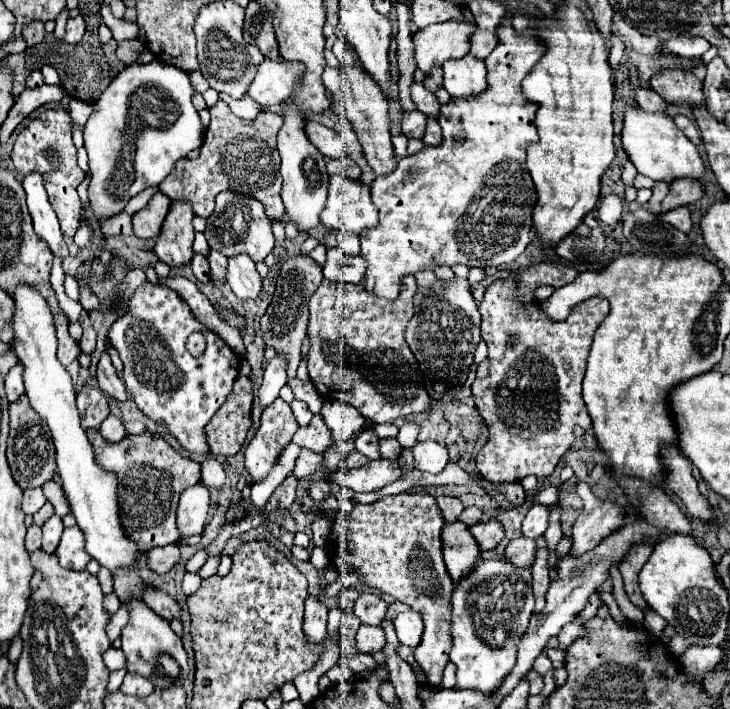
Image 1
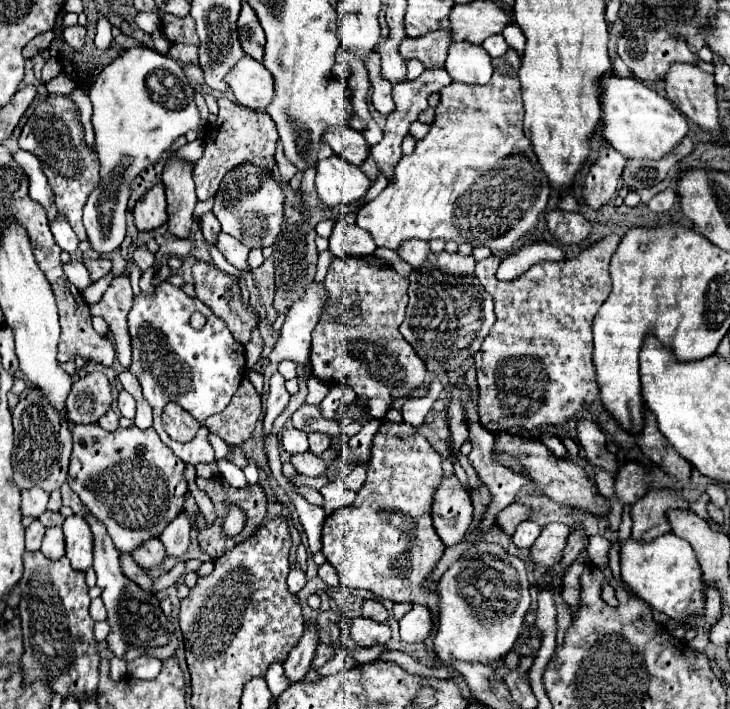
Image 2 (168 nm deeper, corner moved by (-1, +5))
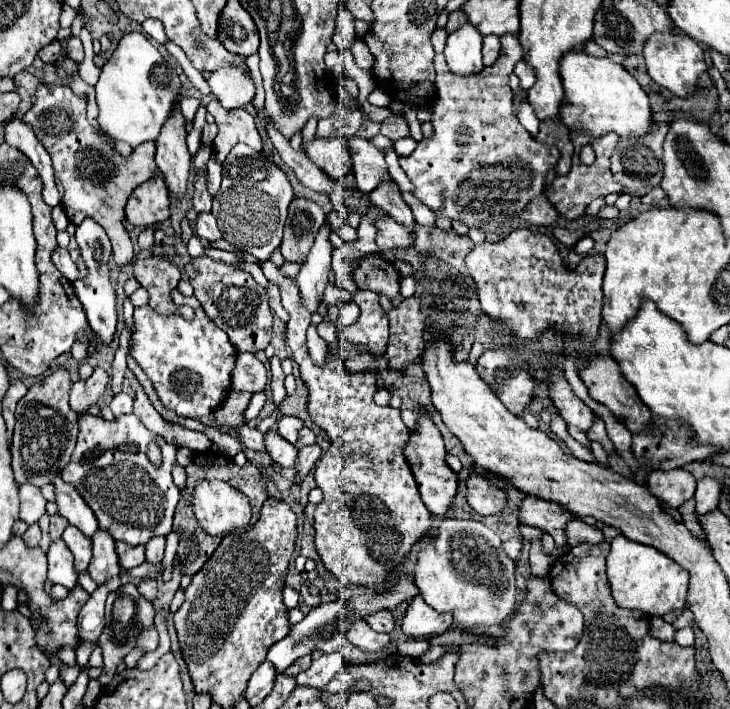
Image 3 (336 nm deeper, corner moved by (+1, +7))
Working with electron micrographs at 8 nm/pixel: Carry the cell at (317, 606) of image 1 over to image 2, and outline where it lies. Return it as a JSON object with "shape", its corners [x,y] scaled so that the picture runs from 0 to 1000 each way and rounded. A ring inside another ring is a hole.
{"shape":[[[419,883],[416,897],[411,900],[411,906],[405,908],[405,914],[395,922],[395,931],[389,934],[389,948],[392,948],[395,959],[397,959],[397,965],[411,962],[422,951],[425,934],[430,928],[430,917],[433,917],[436,906],[438,906],[436,886]]]}

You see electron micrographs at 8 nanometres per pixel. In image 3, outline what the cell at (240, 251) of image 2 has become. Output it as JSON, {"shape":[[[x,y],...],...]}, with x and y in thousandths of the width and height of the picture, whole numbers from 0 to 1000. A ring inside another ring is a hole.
{"shape":[[[271,302],[271,316],[268,316],[268,327],[277,339],[293,341],[293,339],[304,339],[304,327],[293,310],[290,302]]]}

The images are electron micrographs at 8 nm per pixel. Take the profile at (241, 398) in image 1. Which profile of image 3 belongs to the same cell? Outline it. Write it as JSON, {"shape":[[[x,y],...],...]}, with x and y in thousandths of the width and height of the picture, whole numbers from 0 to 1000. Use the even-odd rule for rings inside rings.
{"shape":[[[315,550],[315,556],[304,567],[304,573],[299,573],[299,578],[293,578],[293,601],[299,601],[304,609],[321,609],[326,601],[337,598],[334,581],[337,581],[340,570],[342,570],[342,556]]]}

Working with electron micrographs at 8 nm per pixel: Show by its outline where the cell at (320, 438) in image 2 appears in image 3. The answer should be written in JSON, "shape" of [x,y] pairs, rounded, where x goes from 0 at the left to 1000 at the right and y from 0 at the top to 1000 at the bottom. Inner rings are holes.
{"shape":[[[425,626],[425,629],[416,629],[411,638],[408,638],[408,657],[405,657],[405,666],[411,674],[416,674],[433,654],[433,649],[438,646],[438,629],[436,626]]]}

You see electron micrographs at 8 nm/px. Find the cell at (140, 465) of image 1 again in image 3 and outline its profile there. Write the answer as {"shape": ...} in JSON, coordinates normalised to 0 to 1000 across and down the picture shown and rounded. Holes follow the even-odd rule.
{"shape":[[[112,584],[107,601],[104,632],[99,649],[85,663],[85,677],[96,680],[118,705],[132,725],[137,745],[156,762],[181,770],[200,767],[208,756],[227,756],[236,750],[236,728],[247,705],[247,694],[236,680],[241,629],[197,604],[184,584],[156,590],[153,595],[145,595],[137,587]],[[205,623],[214,623],[222,635],[219,657],[211,657],[200,643]]]}

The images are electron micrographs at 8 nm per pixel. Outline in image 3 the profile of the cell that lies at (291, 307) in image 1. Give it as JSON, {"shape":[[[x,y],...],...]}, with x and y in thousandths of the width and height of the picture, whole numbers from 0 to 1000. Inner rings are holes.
{"shape":[[[403,279],[395,293],[389,336],[381,350],[389,361],[389,370],[405,370],[414,375],[444,313],[447,305],[433,285],[419,279]]]}

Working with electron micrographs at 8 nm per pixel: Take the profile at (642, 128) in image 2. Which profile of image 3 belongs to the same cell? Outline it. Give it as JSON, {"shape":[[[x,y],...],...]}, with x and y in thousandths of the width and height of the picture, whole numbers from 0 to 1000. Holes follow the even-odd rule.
{"shape":[[[789,71],[789,73],[778,73],[770,79],[767,107],[770,107],[773,130],[775,130],[775,141],[773,141],[773,152],[770,152],[770,169],[778,178],[778,183],[797,186],[808,195],[822,195],[822,192],[836,189],[836,186],[847,189],[849,195],[866,195],[866,192],[877,195],[877,192],[885,192],[893,186],[896,166],[893,166],[888,133],[882,130],[882,124],[874,118],[874,113],[855,93],[838,87],[836,82],[814,82],[797,71]]]}

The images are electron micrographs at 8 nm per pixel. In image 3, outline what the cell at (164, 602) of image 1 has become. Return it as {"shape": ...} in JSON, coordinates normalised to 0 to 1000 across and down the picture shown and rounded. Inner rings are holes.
{"shape":[[[137,748],[134,756],[126,756],[126,767],[129,767],[129,784],[126,784],[126,793],[121,798],[126,818],[132,824],[142,824],[145,818],[164,812],[167,798],[162,793],[156,759],[151,759],[151,753]]]}

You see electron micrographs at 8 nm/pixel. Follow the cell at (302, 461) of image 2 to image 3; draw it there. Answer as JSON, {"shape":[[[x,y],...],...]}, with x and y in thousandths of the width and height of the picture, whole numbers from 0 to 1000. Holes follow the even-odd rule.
{"shape":[[[378,606],[364,609],[364,638],[386,660],[403,660],[408,652],[408,635],[397,623],[392,623]]]}

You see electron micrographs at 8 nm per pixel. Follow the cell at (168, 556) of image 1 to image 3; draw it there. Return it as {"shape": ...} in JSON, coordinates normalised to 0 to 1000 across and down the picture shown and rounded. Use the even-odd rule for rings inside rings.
{"shape":[[[159,764],[159,779],[162,779],[162,787],[164,787],[164,798],[170,804],[175,801],[184,801],[184,798],[192,798],[200,793],[200,784],[197,784],[197,770],[178,770],[173,764]]]}

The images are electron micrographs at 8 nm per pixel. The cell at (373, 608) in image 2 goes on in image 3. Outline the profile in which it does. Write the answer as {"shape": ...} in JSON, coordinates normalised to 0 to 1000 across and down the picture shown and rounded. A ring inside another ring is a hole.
{"shape":[[[518,860],[518,863],[512,863],[512,866],[507,866],[501,872],[501,877],[515,891],[537,891],[540,889],[540,872],[537,872],[534,860]]]}

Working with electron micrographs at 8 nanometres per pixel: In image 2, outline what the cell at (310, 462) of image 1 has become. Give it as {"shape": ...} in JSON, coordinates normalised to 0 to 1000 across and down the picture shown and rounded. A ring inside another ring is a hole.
{"shape":[[[397,604],[392,609],[386,609],[386,629],[395,640],[405,640],[405,638],[419,638],[422,635],[422,621],[419,621],[419,612],[405,606],[405,604]]]}

